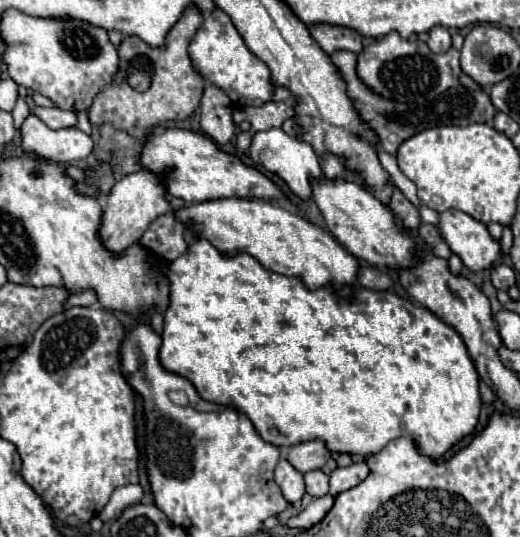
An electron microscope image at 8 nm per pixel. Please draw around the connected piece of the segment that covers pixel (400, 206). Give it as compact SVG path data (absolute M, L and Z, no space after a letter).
M393 187L393 193L391 193L391 201L389 201L389 207L391 211L403 221L403 225L411 231L417 231L417 227L421 225L421 217L419 217L419 211L405 199L405 195Z

